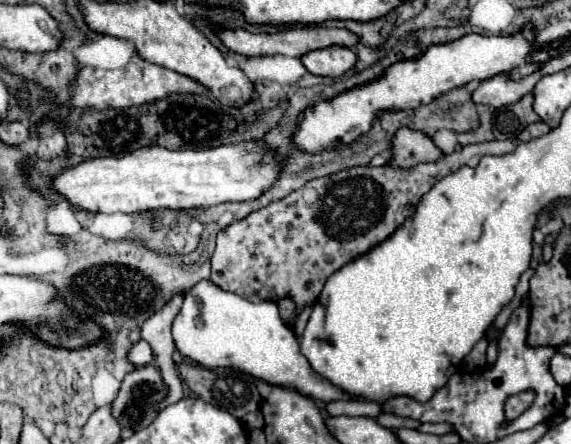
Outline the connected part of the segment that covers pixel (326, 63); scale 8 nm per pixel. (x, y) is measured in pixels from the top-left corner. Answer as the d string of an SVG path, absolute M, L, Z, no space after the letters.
M339 45L315 49L301 57L301 63L309 73L323 77L339 77L345 71L349 71L355 65L355 61L357 55L349 47L339 47Z

